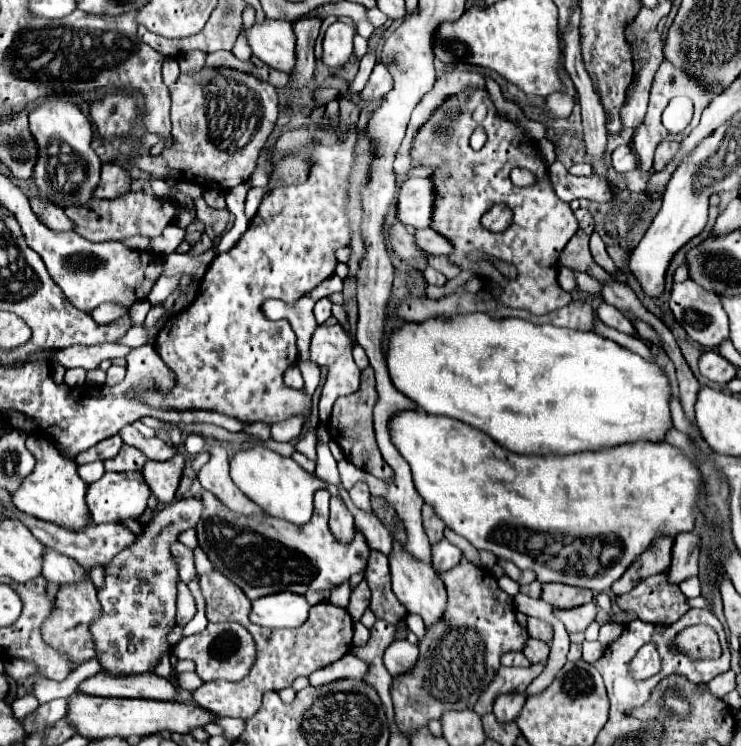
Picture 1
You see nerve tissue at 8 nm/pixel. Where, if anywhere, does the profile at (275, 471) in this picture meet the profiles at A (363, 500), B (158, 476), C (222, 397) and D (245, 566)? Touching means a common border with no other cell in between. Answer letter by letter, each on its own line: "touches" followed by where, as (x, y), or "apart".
A: apart
B: apart
C: apart
D: touches (289, 520)

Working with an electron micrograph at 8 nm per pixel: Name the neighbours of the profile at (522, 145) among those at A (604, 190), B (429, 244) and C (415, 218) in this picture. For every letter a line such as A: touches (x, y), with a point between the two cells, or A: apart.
A: touches (552, 188)
B: touches (446, 238)
C: touches (433, 199)

